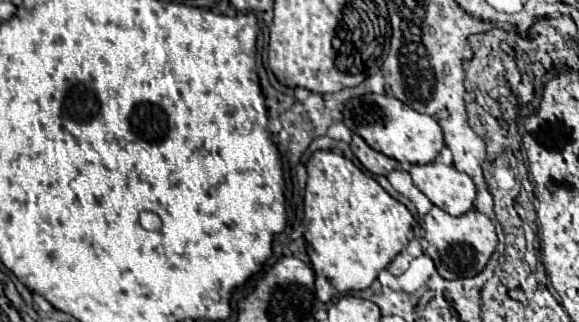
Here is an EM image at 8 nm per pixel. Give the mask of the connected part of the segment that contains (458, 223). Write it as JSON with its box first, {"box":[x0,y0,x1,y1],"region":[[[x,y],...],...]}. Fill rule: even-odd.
{"box":[424,208,498,280],"region":[[[432,208],[426,216],[424,216],[424,238],[428,242],[426,254],[434,260],[434,266],[438,270],[438,274],[446,280],[456,280],[456,278],[470,278],[476,276],[484,270],[486,262],[490,260],[494,246],[498,242],[496,238],[496,230],[490,218],[486,218],[484,214],[480,214],[478,210],[468,210],[464,216],[450,216],[440,208]]]}

